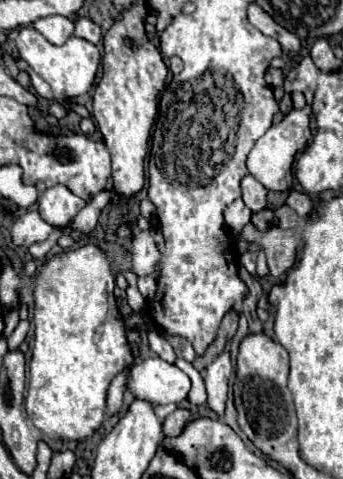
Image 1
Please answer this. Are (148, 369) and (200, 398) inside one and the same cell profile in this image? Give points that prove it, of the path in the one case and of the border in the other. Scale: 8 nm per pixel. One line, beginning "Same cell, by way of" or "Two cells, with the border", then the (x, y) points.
Two cells, with the border (175, 364), (175, 366), (177, 366), (179, 370), (182, 370), (191, 379), (191, 389), (189, 390), (189, 394), (187, 394), (187, 399)

